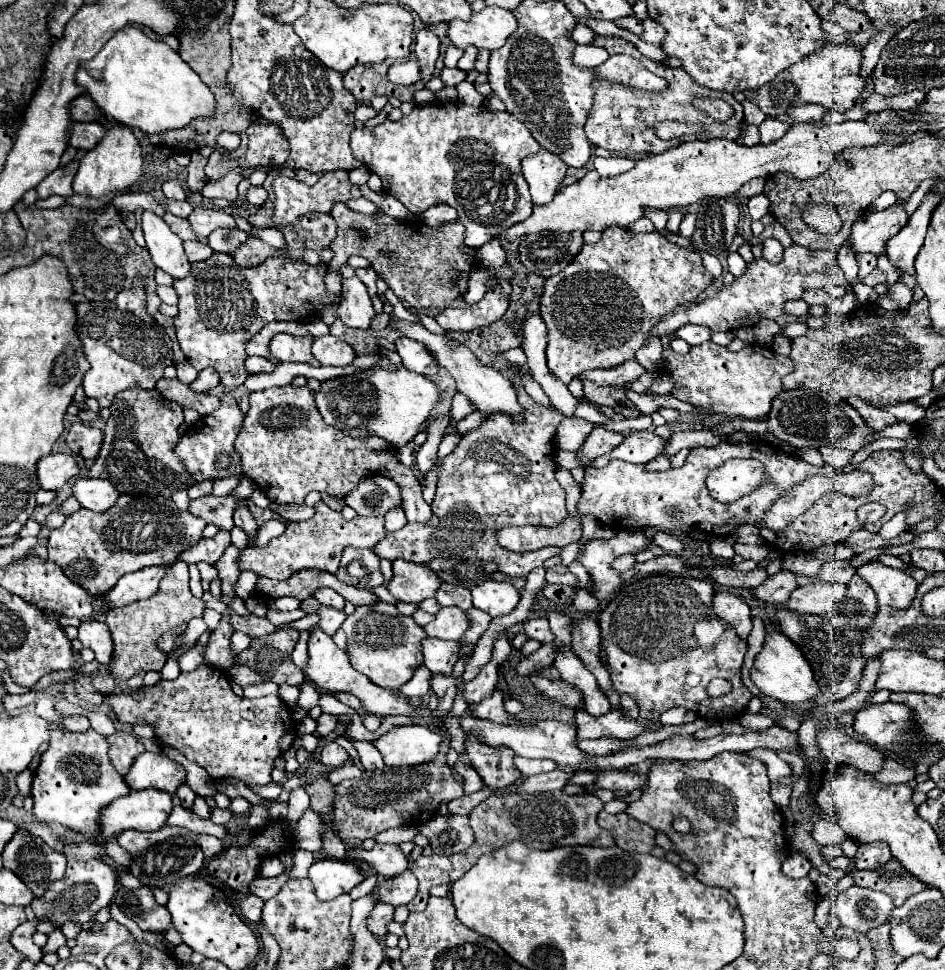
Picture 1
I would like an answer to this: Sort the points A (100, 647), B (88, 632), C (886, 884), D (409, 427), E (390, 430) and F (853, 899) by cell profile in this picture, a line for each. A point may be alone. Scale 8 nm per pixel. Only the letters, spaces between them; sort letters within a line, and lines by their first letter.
A B
C
D E
F

